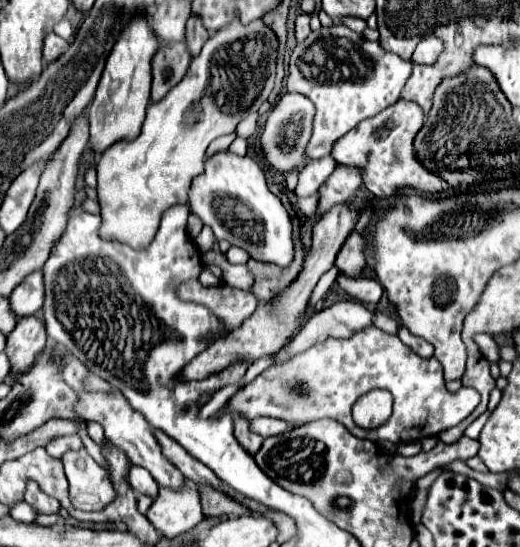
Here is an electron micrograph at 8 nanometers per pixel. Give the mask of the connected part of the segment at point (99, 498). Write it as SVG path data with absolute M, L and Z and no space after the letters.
M86 449L68 451L62 457L70 483L70 501L80 511L100 511L116 499L114 485L104 469L88 457Z

